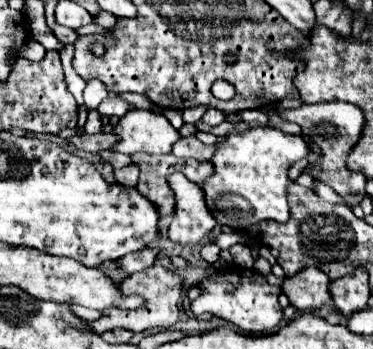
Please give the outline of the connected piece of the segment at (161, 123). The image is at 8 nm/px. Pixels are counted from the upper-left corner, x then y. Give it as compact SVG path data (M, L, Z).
M132 109L124 117L120 117L118 125L114 127L114 133L120 137L120 143L112 151L120 151L126 155L132 155L136 151L144 153L172 153L172 145L180 139L180 133L170 125L170 121L162 113L154 111L142 111L142 109Z

